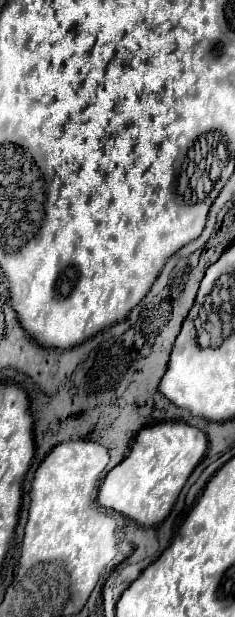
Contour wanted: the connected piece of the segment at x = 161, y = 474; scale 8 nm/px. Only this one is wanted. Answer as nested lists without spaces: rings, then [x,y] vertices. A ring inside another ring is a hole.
[[[160,422],[142,428],[126,458],[114,466],[100,484],[98,504],[132,518],[140,526],[160,524],[170,514],[188,476],[206,454],[206,448],[206,434],[186,422]]]

